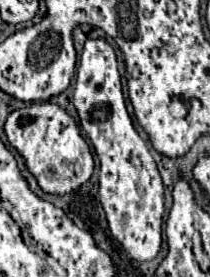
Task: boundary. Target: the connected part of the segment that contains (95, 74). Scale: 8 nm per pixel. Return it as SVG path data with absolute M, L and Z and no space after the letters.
M105 39L85 41L73 105L101 163L99 195L109 231L133 259L151 261L162 244L165 186L147 143L139 137L127 113L117 55Z

